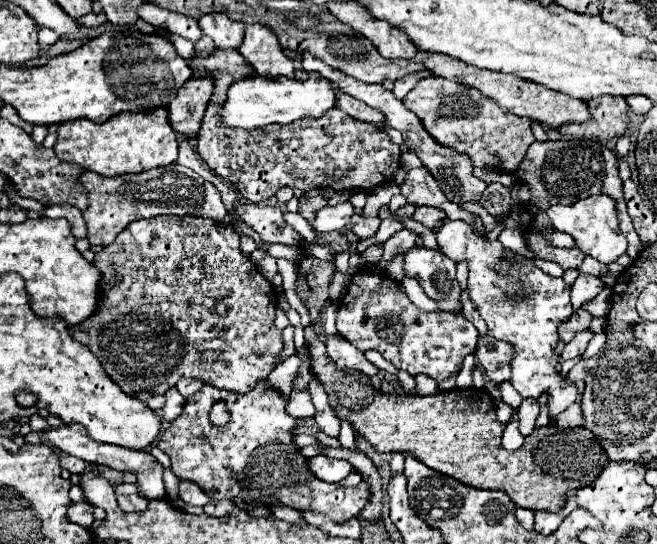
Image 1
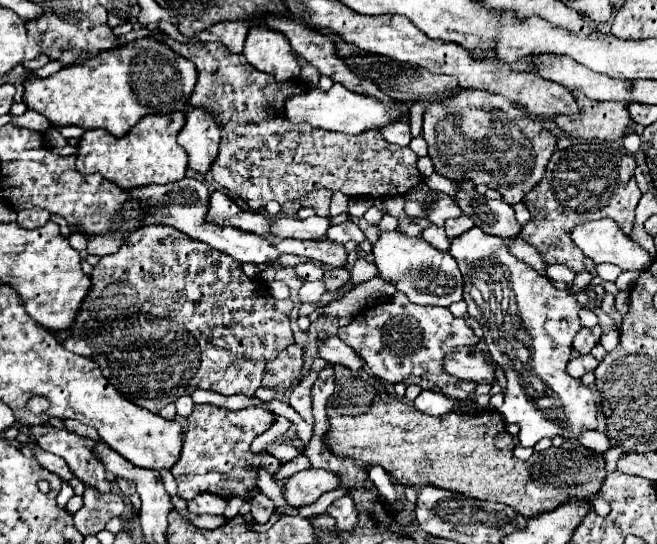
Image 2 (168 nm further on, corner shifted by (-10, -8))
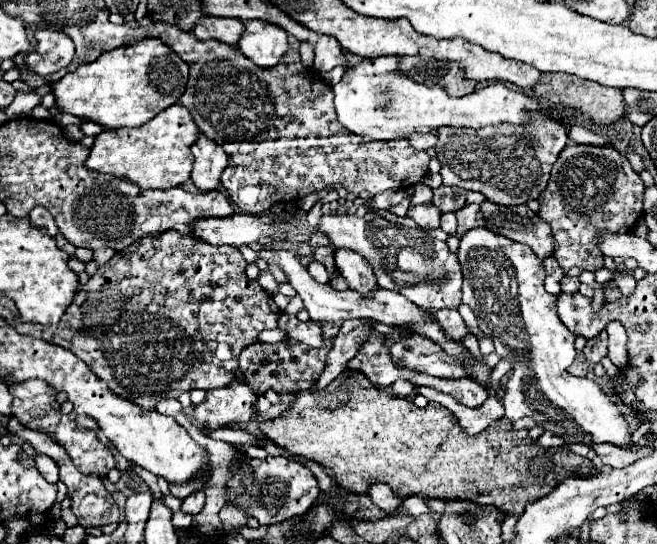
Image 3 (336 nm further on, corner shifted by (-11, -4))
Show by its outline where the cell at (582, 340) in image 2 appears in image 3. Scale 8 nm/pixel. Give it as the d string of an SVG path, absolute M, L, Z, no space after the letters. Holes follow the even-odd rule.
M601 332L597 338L589 340L589 342L585 344L585 348L583 348L583 356L585 356L589 362L593 362L593 364L601 362L601 358L607 356L607 334Z

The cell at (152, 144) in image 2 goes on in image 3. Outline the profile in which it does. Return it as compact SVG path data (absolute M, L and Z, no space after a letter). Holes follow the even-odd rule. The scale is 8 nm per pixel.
M173 104L139 128L105 130L99 136L95 136L95 144L91 146L91 154L85 160L85 166L89 170L129 178L141 188L167 190L181 186L189 180L193 166L191 144L195 144L197 138L199 128L193 122L187 108L183 108L181 104Z

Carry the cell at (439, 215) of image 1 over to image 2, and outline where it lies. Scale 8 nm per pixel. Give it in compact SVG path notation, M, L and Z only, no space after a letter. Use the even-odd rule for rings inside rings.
M460 216L460 218L450 218L450 220L446 220L446 224L444 224L444 230L446 230L446 236L448 238L456 238L456 236L460 236L460 234L464 234L466 230L470 230L474 226L474 222L468 218L468 216Z

